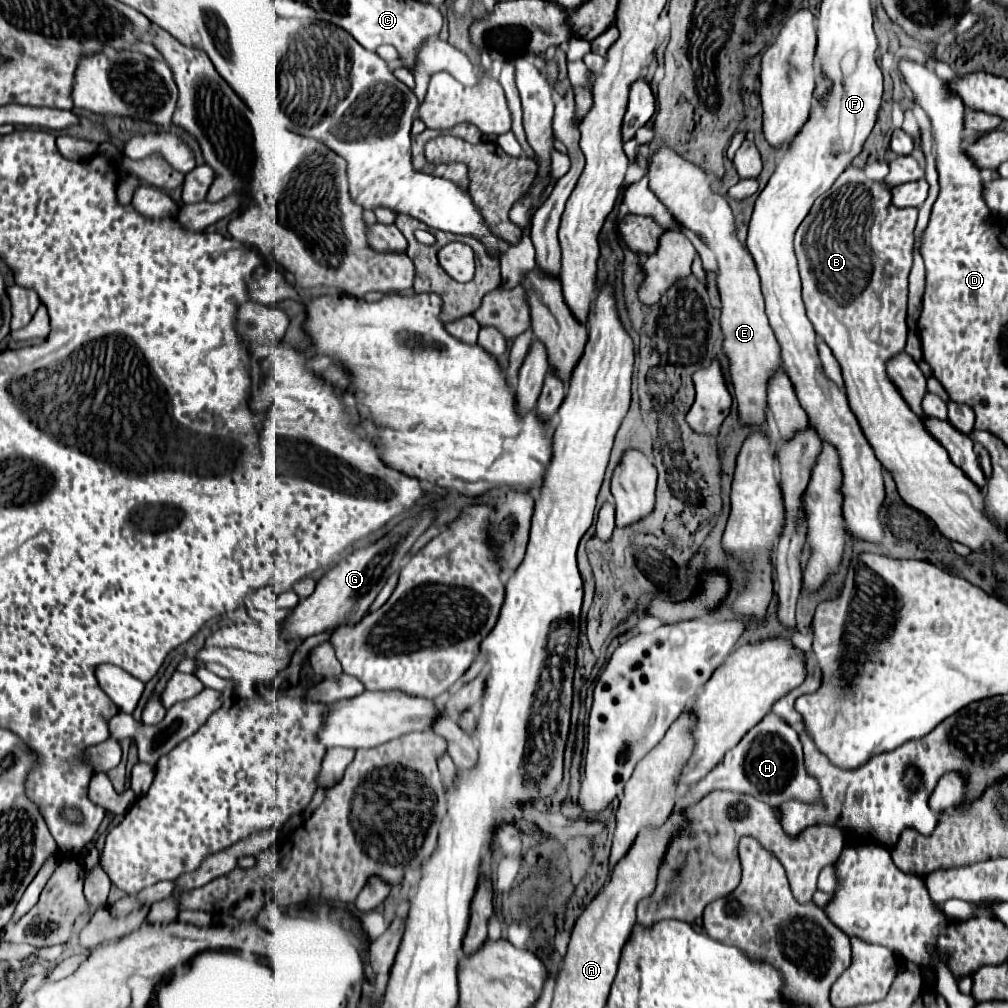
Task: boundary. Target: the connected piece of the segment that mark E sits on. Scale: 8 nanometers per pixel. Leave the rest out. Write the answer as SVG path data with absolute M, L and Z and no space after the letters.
M662 147L656 151L650 171L652 193L668 207L668 211L690 231L700 235L700 241L718 259L716 285L722 301L722 331L724 351L730 359L730 377L734 383L734 397L738 401L740 419L748 425L760 425L764 421L766 407L766 381L774 369L780 367L780 347L764 311L764 297L760 291L760 277L752 255L736 237L734 215L726 199L712 191L708 177L696 165L674 155L674 151Z

